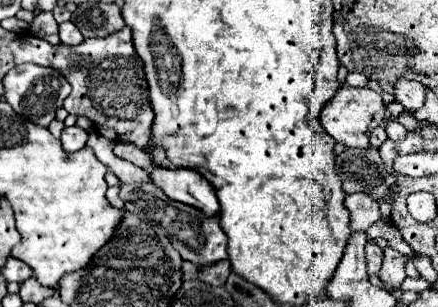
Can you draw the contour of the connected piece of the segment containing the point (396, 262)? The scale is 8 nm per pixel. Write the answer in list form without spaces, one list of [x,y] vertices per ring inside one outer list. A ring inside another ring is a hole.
[[[385,247],[383,251],[385,251],[385,259],[383,259],[383,267],[379,271],[379,277],[387,285],[385,289],[395,291],[395,289],[399,289],[399,285],[407,277],[405,275],[405,257],[391,247]]]

